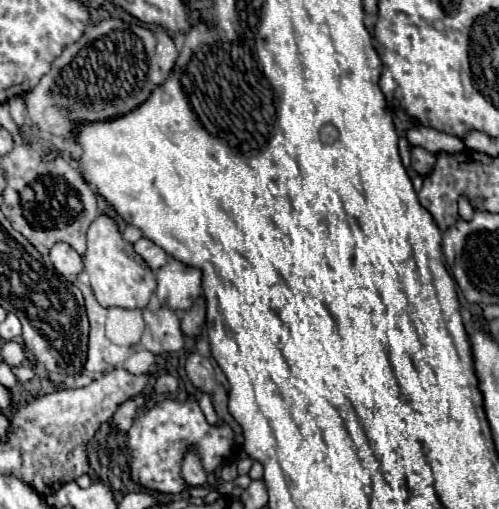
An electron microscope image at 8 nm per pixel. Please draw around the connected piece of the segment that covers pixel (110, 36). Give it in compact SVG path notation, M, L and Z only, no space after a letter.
M128 17L108 19L90 25L76 43L54 59L40 83L22 97L32 123L40 131L78 145L78 125L112 121L140 107L170 77L176 59L178 51L164 29L144 27Z

